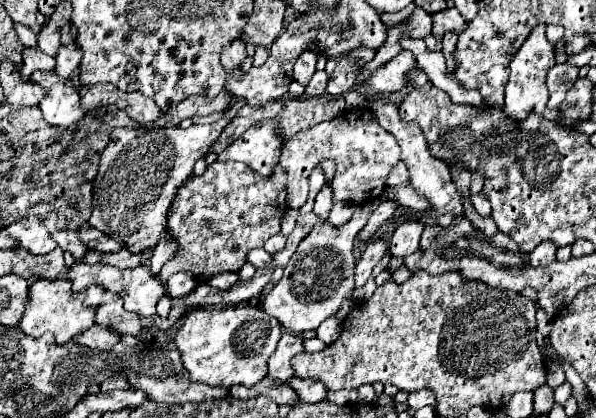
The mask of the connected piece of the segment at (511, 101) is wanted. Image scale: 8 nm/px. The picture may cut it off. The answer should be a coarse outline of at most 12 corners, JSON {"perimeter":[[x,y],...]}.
{"perimeter":[[536,27],[510,61],[504,115],[516,123],[548,103],[554,51]]}

